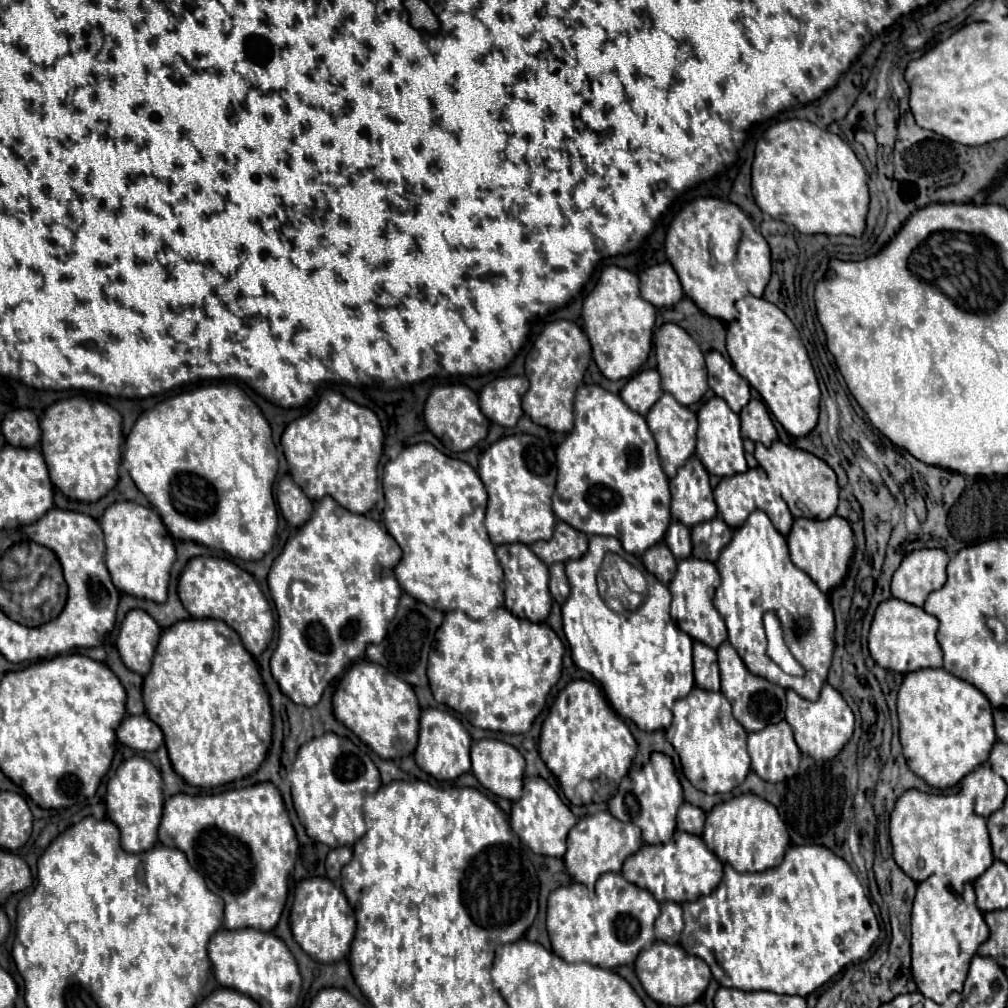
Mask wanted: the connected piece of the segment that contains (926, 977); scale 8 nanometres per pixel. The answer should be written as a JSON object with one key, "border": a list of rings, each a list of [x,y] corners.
{"border":[[[931,875],[917,885],[917,897],[913,901],[911,971],[917,989],[937,1003],[943,1003],[951,991],[963,989],[971,957],[977,953],[977,947],[989,937],[984,914],[975,905],[972,883],[967,883],[963,890],[963,893],[955,893],[937,875]]]}

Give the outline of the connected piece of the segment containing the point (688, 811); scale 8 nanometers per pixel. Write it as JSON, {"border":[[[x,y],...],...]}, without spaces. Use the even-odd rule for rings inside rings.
{"border":[[[685,801],[677,813],[677,829],[693,835],[701,835],[703,825],[705,825],[705,811]]]}

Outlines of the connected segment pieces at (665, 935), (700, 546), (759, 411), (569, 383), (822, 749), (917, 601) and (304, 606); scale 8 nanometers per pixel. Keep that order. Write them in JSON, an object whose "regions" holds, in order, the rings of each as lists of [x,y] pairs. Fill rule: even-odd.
{"regions":[[[[663,901],[661,915],[655,921],[655,937],[665,943],[679,943],[681,929],[683,929],[681,905],[675,901]]],[[[719,517],[697,523],[691,527],[691,541],[695,557],[717,561],[721,549],[731,541],[731,527],[727,527],[727,523],[723,523]]],[[[751,399],[747,407],[741,409],[739,417],[741,417],[741,435],[743,437],[751,441],[761,441],[767,447],[777,439],[775,425],[769,417],[767,407],[761,401]]],[[[565,319],[547,323],[541,335],[535,339],[533,359],[525,361],[525,377],[529,379],[529,389],[523,395],[523,411],[541,427],[551,431],[571,431],[575,389],[583,381],[589,361],[591,343],[583,327]]],[[[829,683],[823,685],[817,701],[807,701],[801,695],[797,695],[795,691],[787,689],[785,719],[793,727],[795,741],[799,745],[799,749],[803,753],[811,755],[813,759],[823,759],[823,761],[833,759],[841,751],[841,747],[853,735],[853,727],[855,727],[853,711],[841,697],[841,693],[837,689],[833,689]]],[[[919,549],[901,561],[893,573],[891,595],[911,605],[923,605],[927,595],[945,583],[949,555],[943,549]]],[[[329,495],[317,501],[311,519],[285,543],[281,555],[273,561],[267,581],[279,615],[279,637],[271,657],[271,673],[291,701],[299,701],[307,707],[317,705],[331,679],[361,657],[369,643],[383,641],[395,617],[401,587],[393,575],[381,575],[381,569],[393,569],[399,557],[399,545],[377,521],[347,511]],[[299,583],[303,583],[305,589],[293,589]]]]}

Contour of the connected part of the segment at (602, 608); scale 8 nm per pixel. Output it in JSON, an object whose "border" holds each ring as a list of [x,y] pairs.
{"border":[[[605,535],[589,537],[589,549],[581,559],[571,559],[565,563],[569,579],[569,597],[563,605],[563,631],[571,647],[571,657],[577,667],[591,673],[595,681],[603,687],[603,693],[611,707],[623,719],[631,719],[641,731],[667,729],[671,725],[671,707],[677,699],[685,697],[693,685],[693,661],[691,647],[693,639],[671,623],[669,603],[671,593],[655,575],[651,575],[639,557],[627,555],[627,561],[643,571],[649,589],[641,609],[615,613],[599,597],[595,575],[601,567],[605,553],[627,555],[619,539]]]}

